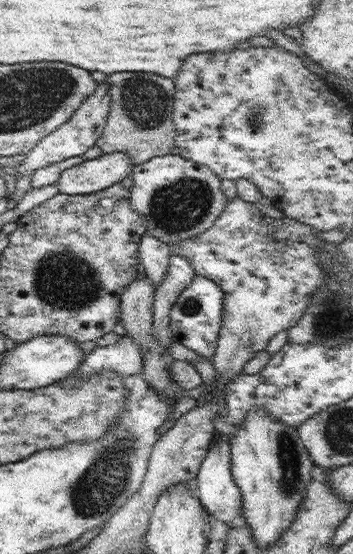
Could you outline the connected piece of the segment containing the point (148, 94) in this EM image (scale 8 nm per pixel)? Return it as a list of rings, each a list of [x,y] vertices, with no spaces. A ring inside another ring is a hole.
[[[114,72],[108,76],[108,91],[111,99],[108,119],[95,144],[103,153],[126,153],[135,166],[155,156],[164,156],[174,148],[174,79],[146,72]]]

